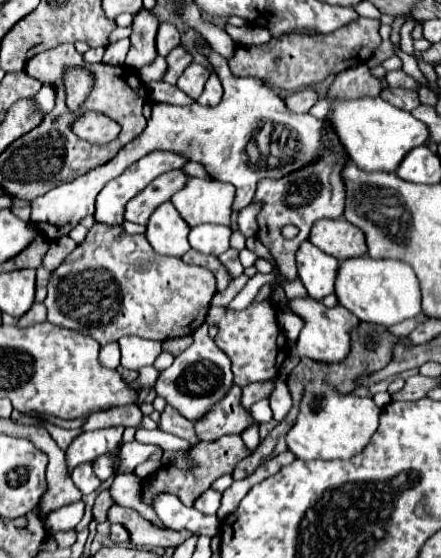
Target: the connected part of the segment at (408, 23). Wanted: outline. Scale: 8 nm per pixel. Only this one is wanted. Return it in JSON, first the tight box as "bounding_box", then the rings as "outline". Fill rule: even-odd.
{"bounding_box":[400,18,417,56],"outline":[[[409,18],[404,22],[400,29],[400,48],[405,53],[414,56],[414,39],[411,36],[411,33],[416,26],[417,21],[413,18]]]}

